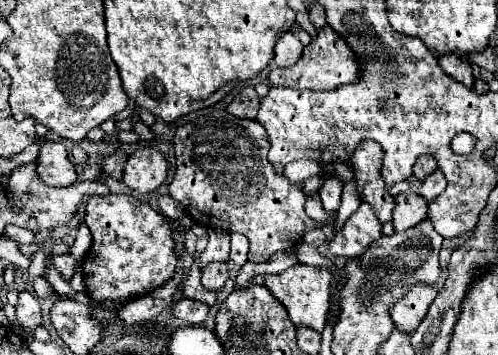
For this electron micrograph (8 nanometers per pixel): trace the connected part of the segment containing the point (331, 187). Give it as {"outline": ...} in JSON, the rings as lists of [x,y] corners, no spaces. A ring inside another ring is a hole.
{"outline":[[[331,178],[321,186],[319,196],[321,196],[321,204],[323,204],[325,212],[333,214],[333,212],[339,210],[339,206],[341,206],[341,190],[343,190],[343,184],[337,178]]]}

